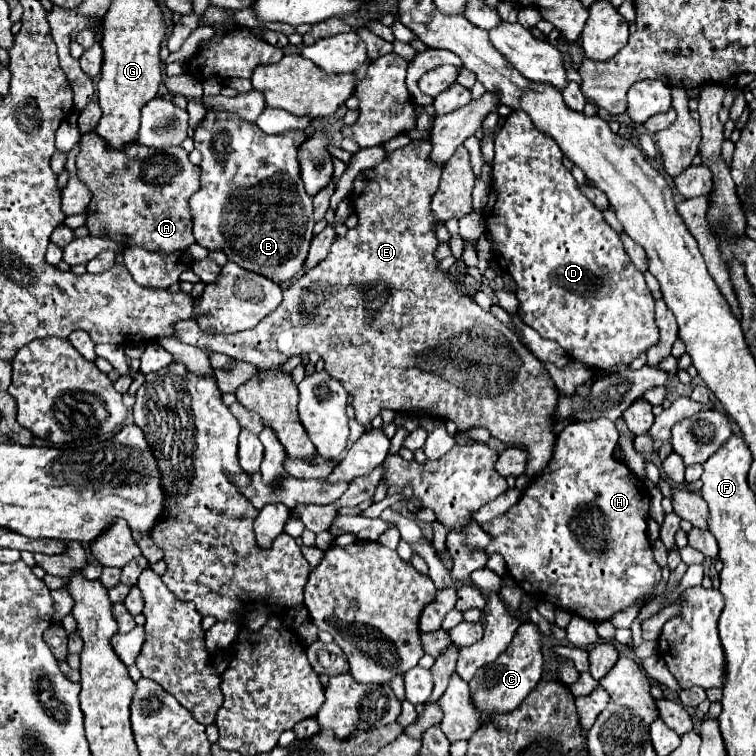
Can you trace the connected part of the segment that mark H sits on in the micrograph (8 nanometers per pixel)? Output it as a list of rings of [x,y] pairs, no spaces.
[[[607,418],[567,424],[557,436],[549,464],[529,480],[519,502],[511,506],[507,514],[481,524],[491,536],[485,554],[501,554],[509,576],[529,598],[549,602],[595,624],[633,606],[639,596],[649,594],[661,580],[661,570],[647,538],[651,498],[645,484],[615,458],[613,450],[617,440],[619,432]]]

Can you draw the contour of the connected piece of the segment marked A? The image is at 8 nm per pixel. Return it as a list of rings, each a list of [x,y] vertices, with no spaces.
[[[89,132],[81,138],[81,152],[77,156],[77,174],[93,192],[93,198],[87,208],[87,228],[93,236],[109,238],[117,242],[119,248],[137,246],[145,250],[161,250],[161,252],[177,252],[189,248],[193,238],[191,224],[191,208],[189,198],[199,190],[199,166],[191,164],[187,152],[181,146],[165,146],[165,152],[133,144],[125,154],[117,154],[115,150],[105,148],[101,138],[95,132]]]

